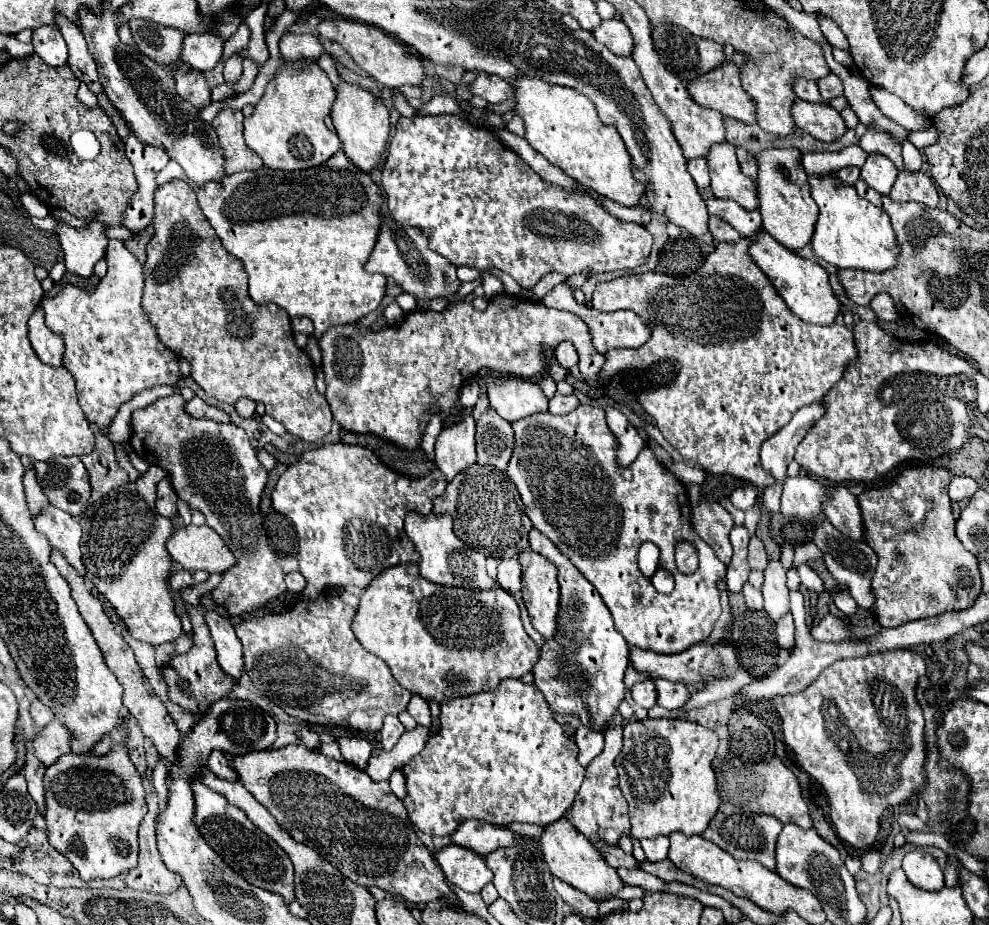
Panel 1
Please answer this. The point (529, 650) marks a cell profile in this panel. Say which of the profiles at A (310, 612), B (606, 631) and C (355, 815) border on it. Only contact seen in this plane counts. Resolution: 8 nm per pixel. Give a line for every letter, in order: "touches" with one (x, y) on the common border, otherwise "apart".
A: touches (376, 655)
B: touches (538, 659)
C: apart

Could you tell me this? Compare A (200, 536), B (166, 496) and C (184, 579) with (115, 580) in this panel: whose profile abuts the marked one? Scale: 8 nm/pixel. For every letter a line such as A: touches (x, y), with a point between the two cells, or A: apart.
A: touches (168, 551)
B: touches (156, 498)
C: touches (170, 576)

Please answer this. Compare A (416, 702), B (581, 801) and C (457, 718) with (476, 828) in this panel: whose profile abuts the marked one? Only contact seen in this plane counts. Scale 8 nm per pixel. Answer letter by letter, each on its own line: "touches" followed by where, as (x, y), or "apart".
A: apart
B: apart
C: touches (476, 819)

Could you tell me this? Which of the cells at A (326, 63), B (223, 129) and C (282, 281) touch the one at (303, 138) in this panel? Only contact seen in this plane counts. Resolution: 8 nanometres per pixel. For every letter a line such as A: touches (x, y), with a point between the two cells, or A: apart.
A: touches (325, 73)
B: touches (248, 145)
C: touches (300, 169)

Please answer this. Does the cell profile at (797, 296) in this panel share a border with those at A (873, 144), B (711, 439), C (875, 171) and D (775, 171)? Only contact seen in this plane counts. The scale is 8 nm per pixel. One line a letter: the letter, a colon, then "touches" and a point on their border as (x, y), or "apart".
A: apart
B: touches (778, 292)
C: apart
D: touches (776, 240)

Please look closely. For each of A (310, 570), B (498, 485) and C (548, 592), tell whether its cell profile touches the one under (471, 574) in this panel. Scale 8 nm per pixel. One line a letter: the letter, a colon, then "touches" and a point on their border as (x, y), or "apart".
A: touches (408, 536)
B: touches (456, 534)
C: apart

